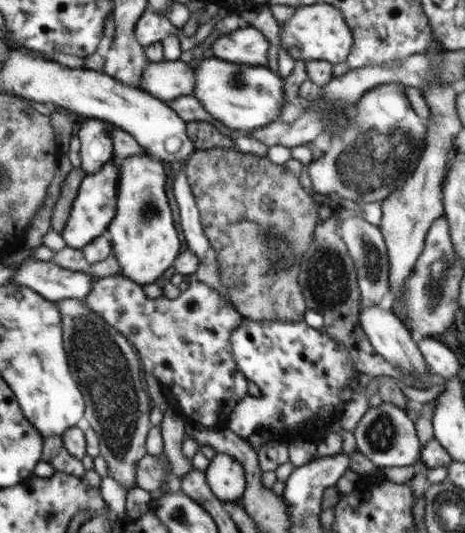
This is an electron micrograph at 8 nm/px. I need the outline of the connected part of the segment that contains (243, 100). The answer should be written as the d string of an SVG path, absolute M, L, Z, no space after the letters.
M204 58L196 63L196 97L214 119L243 133L254 131L279 119L285 106L284 79L264 65L239 65L218 59Z

